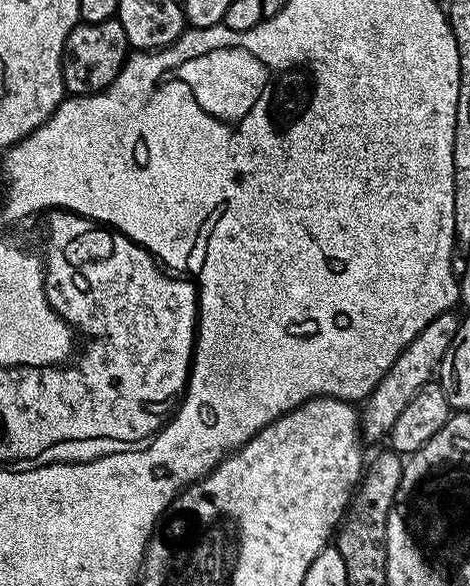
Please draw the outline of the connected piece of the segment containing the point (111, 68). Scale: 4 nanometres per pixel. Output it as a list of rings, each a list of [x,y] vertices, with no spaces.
[[[116,17],[98,23],[78,22],[67,37],[61,58],[61,72],[66,92],[74,96],[94,95],[106,91],[119,77],[125,60],[130,54],[131,48],[127,35]]]

